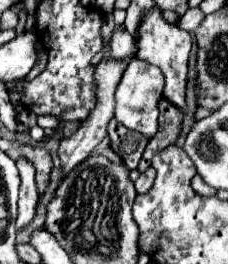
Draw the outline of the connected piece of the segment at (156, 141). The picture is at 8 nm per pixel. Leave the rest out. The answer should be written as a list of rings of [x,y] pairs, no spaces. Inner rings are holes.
[[[161,98],[159,100],[159,130],[149,140],[147,154],[149,152],[155,154],[157,150],[163,150],[169,144],[173,144],[179,136],[181,120],[183,120],[183,112],[179,108],[175,108],[175,104],[171,104],[167,98]]]

